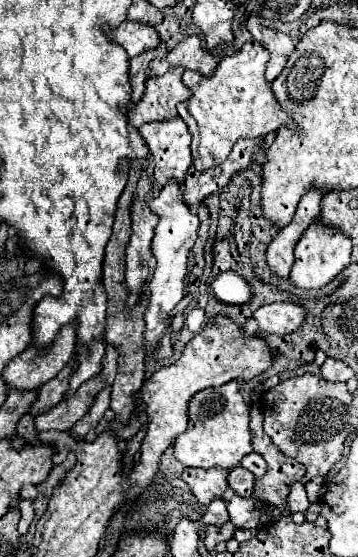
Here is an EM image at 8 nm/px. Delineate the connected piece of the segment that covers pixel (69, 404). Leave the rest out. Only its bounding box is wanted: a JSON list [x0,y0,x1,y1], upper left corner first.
[35,345,117,433]

